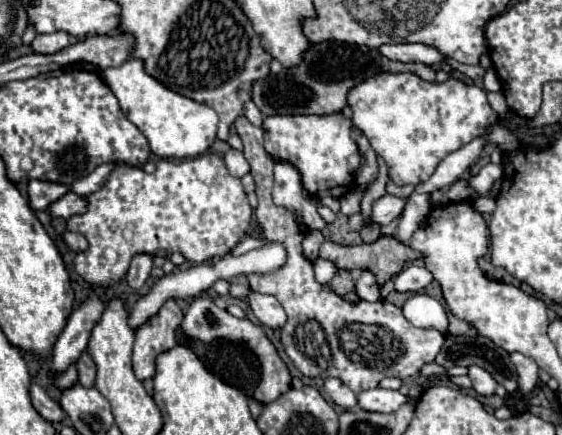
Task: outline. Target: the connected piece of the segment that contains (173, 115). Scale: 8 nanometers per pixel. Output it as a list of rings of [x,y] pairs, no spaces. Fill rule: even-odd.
[[[129,58],[119,68],[103,70],[101,78],[119,98],[125,118],[131,120],[147,136],[151,152],[159,158],[193,158],[207,152],[215,142],[219,122],[215,110],[177,92],[169,92],[169,88],[145,72],[141,60]]]

